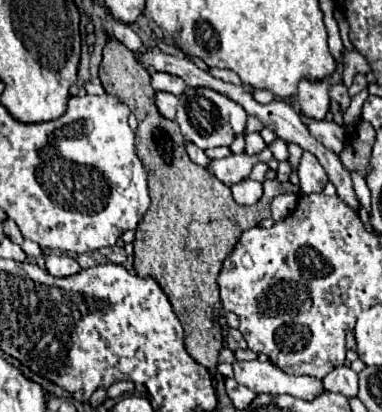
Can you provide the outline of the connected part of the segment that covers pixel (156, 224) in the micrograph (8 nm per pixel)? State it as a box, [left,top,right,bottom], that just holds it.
[98,36,298,370]

